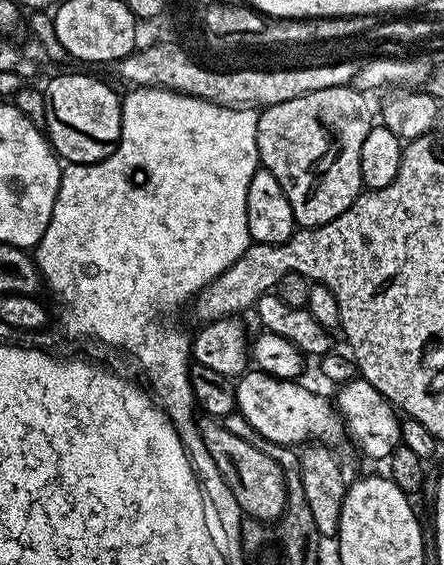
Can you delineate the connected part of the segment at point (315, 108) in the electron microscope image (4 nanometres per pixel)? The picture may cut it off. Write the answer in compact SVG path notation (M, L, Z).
M353 85L344 87L329 87L328 89L316 89L312 93L304 93L304 97L292 97L292 101L280 101L280 105L272 105L265 108L258 116L258 132L256 141L258 142L258 157L261 166L280 181L280 189L284 189L284 197L288 197L288 205L292 207L295 224L299 228L323 227L325 223L331 223L340 213L344 213L355 201L358 196L363 194L364 188L360 177L360 148L364 145L364 137L368 137L372 126L370 120L370 103L363 92L356 90Z

